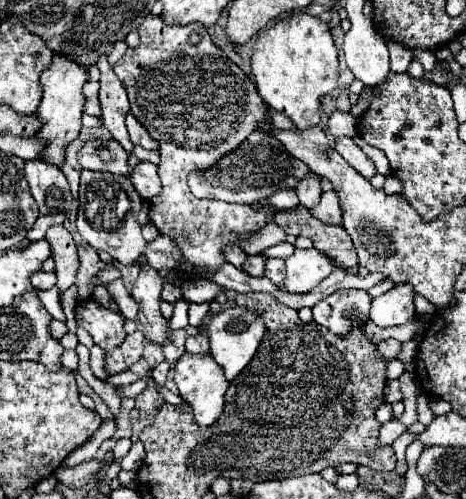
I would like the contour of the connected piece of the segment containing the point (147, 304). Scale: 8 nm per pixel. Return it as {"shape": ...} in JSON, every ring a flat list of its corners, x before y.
{"shape":[[145,255,141,257,141,261,143,261,141,273,129,293,139,305,139,321,145,327,147,339,155,341,155,343,165,343,165,339,169,337,169,333,167,333,169,321,163,319,163,315,159,311,163,281,161,281,159,273,147,263]]}

